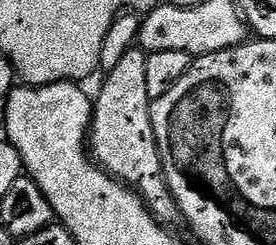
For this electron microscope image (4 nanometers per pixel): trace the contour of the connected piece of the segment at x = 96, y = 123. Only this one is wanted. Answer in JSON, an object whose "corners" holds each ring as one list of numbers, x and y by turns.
{"corners":[[136,46,131,48,107,73,103,89,93,100,89,151,96,164,110,172,116,180,138,191,155,219,160,222,180,219,179,207,167,189,163,163,151,125,151,95,145,86,145,62,148,53]]}

